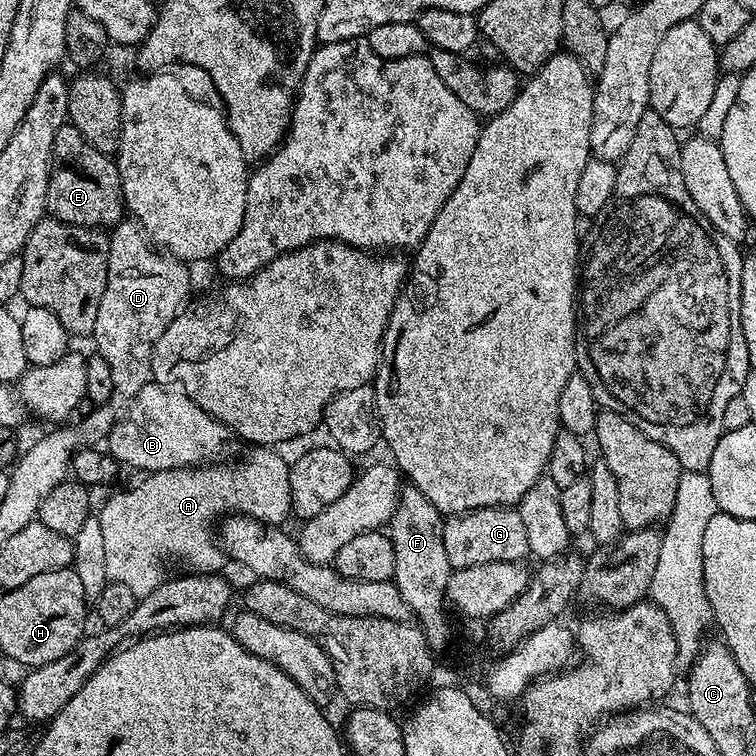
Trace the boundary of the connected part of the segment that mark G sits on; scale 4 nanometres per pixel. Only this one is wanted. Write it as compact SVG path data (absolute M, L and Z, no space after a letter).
M515 507L507 508L479 508L473 512L461 512L458 516L449 516L445 519L442 530L442 543L446 546L446 558L450 558L453 570L466 566L482 566L491 560L498 562L517 563L529 555L526 542L526 526L522 526L522 518Z

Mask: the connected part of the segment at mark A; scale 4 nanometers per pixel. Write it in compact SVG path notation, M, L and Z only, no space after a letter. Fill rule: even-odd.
M252 446L247 450L249 452L237 468L227 468L226 465L220 464L224 462L216 462L211 466L150 472L141 479L144 481L137 488L132 488L129 492L114 493L98 510L109 581L127 586L128 589L134 590L134 594L139 598L150 594L150 590L157 588L166 578L164 560L181 560L197 573L216 574L221 571L220 567L226 564L226 553L220 547L217 533L214 531L221 518L239 514L254 518L263 524L283 525L283 520L293 515L289 461L284 461L276 453L279 451L268 446Z

